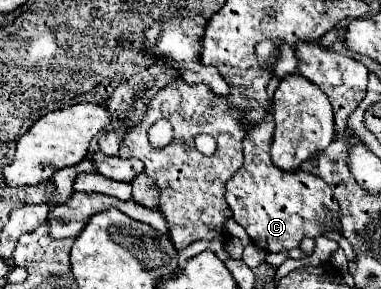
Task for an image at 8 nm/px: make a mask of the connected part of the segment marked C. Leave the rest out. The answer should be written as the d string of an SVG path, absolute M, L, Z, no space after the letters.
M267 114L259 124L247 128L247 134L243 138L245 162L241 170L227 182L225 190L225 200L233 212L235 222L239 222L247 230L255 246L267 252L279 252L283 248L293 250L305 236L321 236L325 232L323 224L329 224L333 230L339 230L339 222L335 218L329 220L323 210L323 206L327 206L331 214L339 212L331 188L313 174L307 174L303 170L285 172L271 162L269 144L273 128L273 114Z

